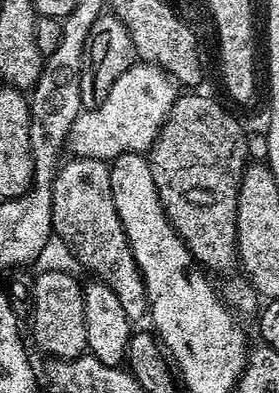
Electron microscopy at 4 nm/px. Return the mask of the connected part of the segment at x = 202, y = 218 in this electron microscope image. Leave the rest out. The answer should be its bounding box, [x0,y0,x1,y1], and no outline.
[148,92,250,274]

